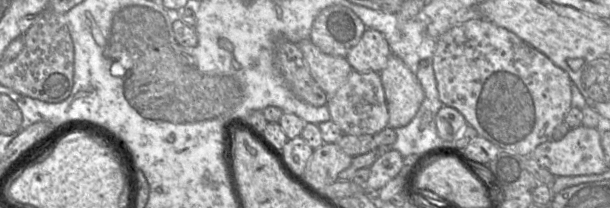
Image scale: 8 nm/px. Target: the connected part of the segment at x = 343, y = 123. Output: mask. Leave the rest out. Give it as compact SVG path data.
M352 70L346 82L327 102L331 120L347 135L374 135L385 129L389 122L387 101L380 73L361 73Z

